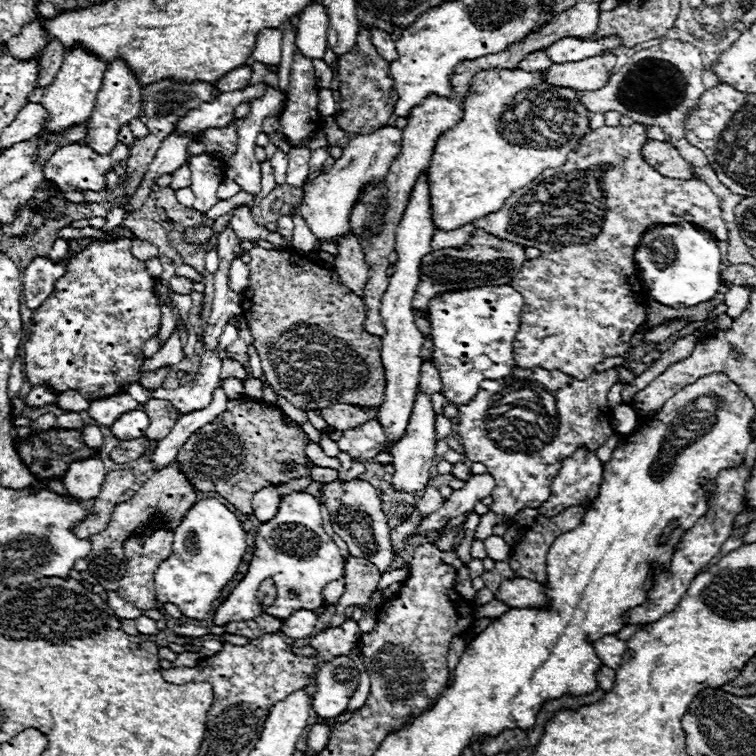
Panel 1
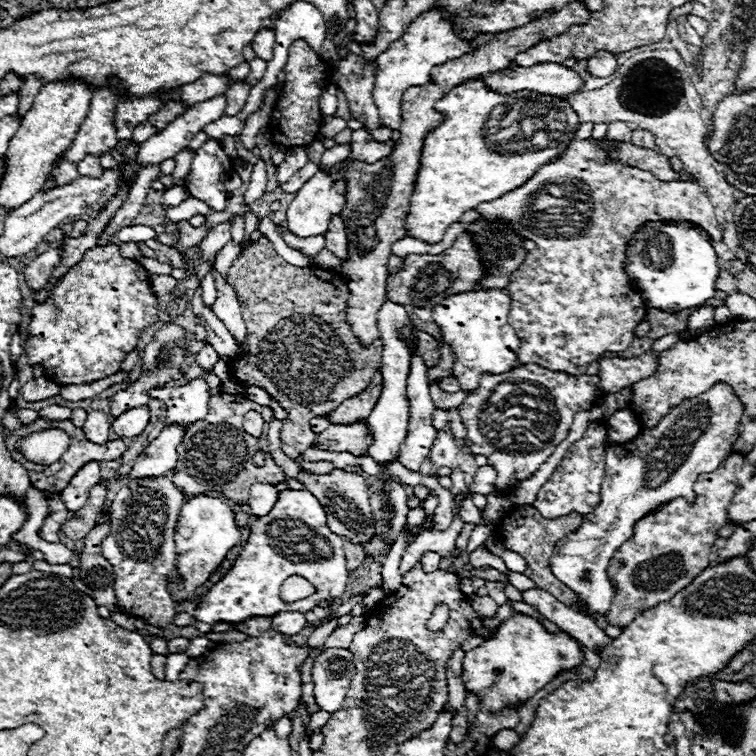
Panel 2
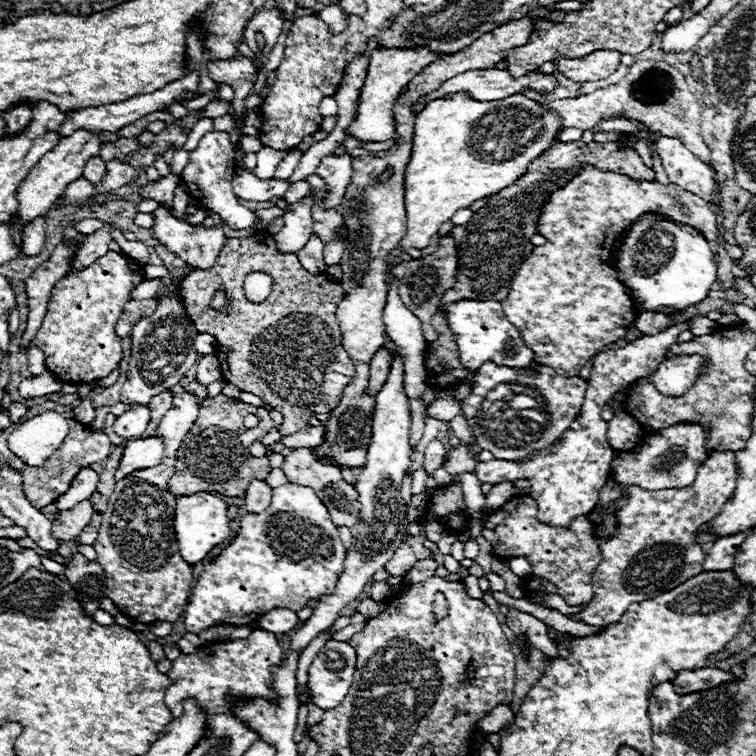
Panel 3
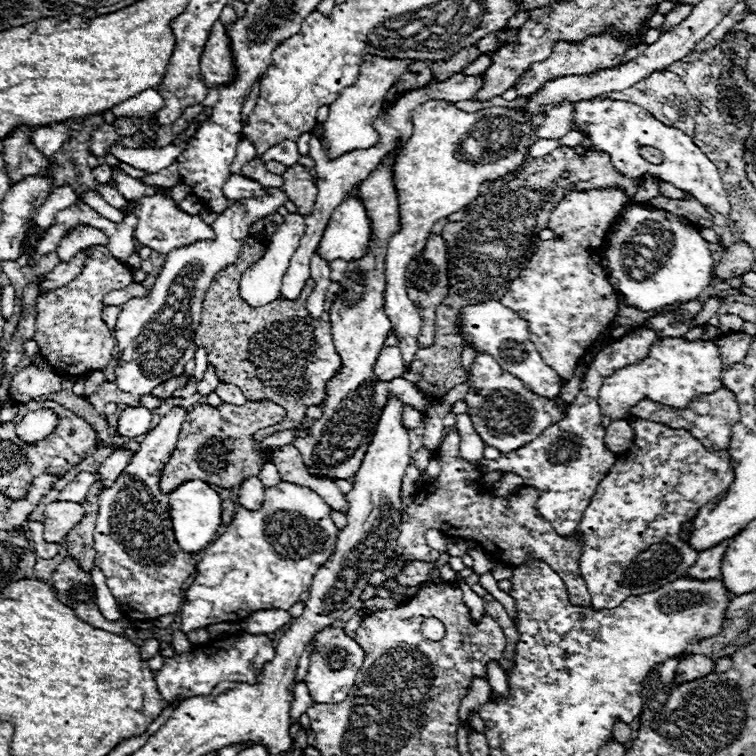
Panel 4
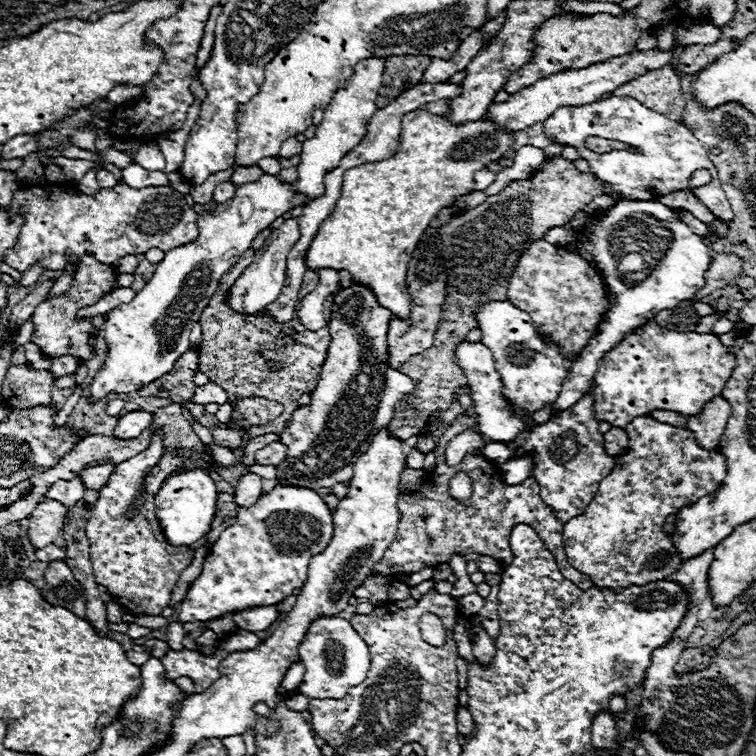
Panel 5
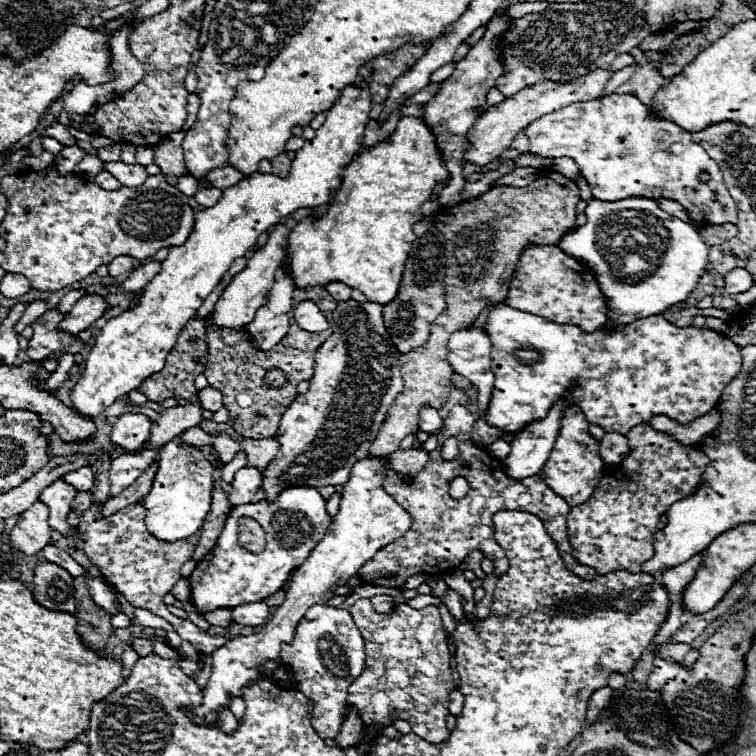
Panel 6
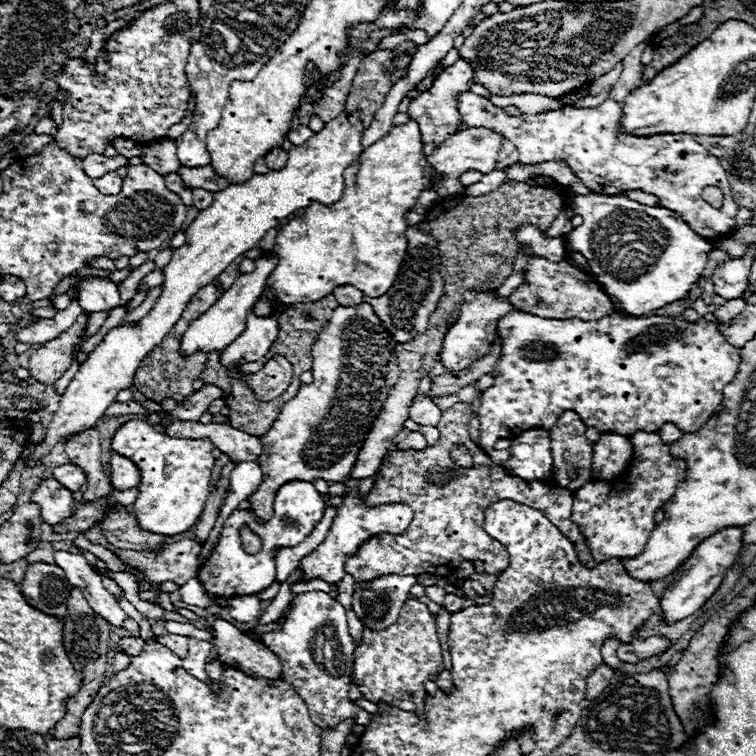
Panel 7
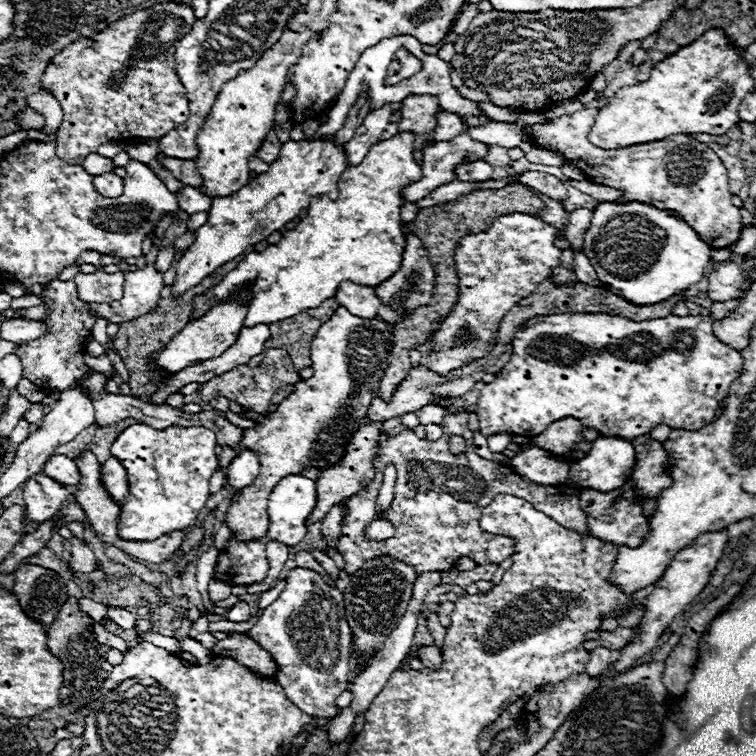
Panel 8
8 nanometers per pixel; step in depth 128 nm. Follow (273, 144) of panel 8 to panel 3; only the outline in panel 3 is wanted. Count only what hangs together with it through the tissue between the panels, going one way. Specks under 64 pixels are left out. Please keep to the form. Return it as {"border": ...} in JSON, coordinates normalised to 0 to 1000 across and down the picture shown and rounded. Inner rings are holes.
{"border":[[[397,238],[381,249],[381,254],[376,257],[376,265],[378,265],[378,270],[389,270],[389,267],[399,265],[405,257],[410,257],[410,246],[405,238]],[[415,272],[413,275],[413,288],[415,288],[415,307],[423,312],[423,317],[429,317],[429,323],[444,317],[444,312],[450,310],[450,302],[455,296],[452,283],[447,283],[439,275],[426,278],[423,272]]]}

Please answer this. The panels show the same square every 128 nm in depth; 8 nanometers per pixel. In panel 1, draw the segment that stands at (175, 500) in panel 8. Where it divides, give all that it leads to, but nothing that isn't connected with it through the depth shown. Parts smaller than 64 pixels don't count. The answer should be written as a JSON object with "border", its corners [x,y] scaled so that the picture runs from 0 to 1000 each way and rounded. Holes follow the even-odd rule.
{"border":[[[172,542],[164,545],[151,561],[148,561],[148,574],[156,582],[177,582],[188,579],[196,566],[196,550],[188,542]],[[286,659],[262,661],[230,704],[228,735],[206,751],[204,778],[209,794],[233,799],[251,820],[272,820],[286,804],[283,796],[294,796],[294,780],[315,759],[325,730],[325,701],[310,677]]]}

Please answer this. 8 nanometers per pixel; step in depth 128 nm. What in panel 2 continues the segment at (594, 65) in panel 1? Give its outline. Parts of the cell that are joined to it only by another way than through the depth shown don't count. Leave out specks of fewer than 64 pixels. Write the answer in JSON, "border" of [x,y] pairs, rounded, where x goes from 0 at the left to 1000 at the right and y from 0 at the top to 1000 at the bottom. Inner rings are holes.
{"border":[[[735,82],[709,85],[704,90],[693,90],[693,87],[669,90],[643,98],[638,103],[651,119],[661,124],[672,124],[683,119],[706,119],[714,124],[749,127],[765,122],[765,114],[772,114],[772,106],[765,95]]]}

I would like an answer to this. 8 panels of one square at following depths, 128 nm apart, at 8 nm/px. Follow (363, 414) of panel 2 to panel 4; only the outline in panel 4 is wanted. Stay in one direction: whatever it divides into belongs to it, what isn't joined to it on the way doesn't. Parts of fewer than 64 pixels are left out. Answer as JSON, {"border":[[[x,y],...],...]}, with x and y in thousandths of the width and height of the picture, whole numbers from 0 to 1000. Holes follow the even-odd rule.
{"border":[[[508,458],[497,476],[497,497],[503,497],[503,503],[521,503],[532,499],[534,491],[534,478],[526,458]]]}

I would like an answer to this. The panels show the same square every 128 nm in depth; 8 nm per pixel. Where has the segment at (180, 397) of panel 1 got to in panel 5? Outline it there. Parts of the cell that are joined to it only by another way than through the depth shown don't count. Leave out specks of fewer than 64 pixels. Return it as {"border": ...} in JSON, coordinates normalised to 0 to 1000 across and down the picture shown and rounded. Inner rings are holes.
{"border":[[[206,566],[204,574],[201,574],[201,587],[185,598],[185,603],[175,603],[172,608],[167,608],[164,614],[156,614],[148,624],[148,632],[143,635],[140,646],[132,648],[132,656],[130,656],[130,664],[124,667],[124,675],[122,675],[122,683],[116,688],[116,696],[114,696],[114,709],[119,714],[119,743],[122,743],[122,751],[124,751],[124,762],[127,762],[127,770],[132,775],[138,775],[148,788],[148,794],[153,799],[159,799],[161,804],[167,804],[164,810],[169,812],[177,812],[177,815],[209,815],[214,812],[217,804],[225,802],[225,788],[228,788],[228,780],[241,759],[241,754],[246,754],[254,743],[254,735],[257,735],[257,728],[249,725],[249,722],[228,722],[217,704],[214,704],[214,696],[206,685],[206,677],[204,677],[204,656],[190,651],[190,630],[196,630],[196,624],[209,614],[209,608],[214,606],[217,601],[217,569]]]}

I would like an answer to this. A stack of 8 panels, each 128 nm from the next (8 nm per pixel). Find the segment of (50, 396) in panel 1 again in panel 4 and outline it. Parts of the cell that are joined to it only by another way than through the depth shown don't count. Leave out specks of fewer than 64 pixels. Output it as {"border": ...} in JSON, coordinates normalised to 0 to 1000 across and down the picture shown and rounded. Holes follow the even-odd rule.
{"border":[[[37,484],[16,500],[11,519],[13,519],[16,529],[29,534],[29,532],[48,529],[50,524],[82,516],[79,505],[82,503],[77,495],[71,495],[66,489],[53,489],[48,484]]]}

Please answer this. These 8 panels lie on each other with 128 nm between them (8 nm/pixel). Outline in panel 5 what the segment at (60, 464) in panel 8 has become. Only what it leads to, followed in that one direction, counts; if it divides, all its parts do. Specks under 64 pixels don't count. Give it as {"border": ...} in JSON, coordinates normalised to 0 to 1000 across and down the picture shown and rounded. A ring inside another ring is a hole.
{"border":[[[140,611],[140,614],[124,616],[124,619],[114,619],[111,624],[106,624],[106,632],[108,632],[108,638],[111,638],[114,646],[124,646],[124,648],[132,651],[143,640],[143,632],[151,624],[151,616],[153,614]]]}

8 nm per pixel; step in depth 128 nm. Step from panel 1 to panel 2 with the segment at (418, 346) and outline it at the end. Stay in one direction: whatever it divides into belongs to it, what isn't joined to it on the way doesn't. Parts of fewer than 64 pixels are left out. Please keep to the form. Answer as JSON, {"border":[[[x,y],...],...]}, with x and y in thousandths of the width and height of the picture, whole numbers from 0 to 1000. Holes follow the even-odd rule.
{"border":[[[511,394],[511,399],[503,405],[500,413],[500,429],[503,429],[503,447],[508,452],[508,468],[505,468],[505,524],[497,532],[495,542],[487,550],[487,563],[495,571],[495,587],[487,593],[487,603],[492,603],[500,614],[511,614],[516,608],[526,606],[529,587],[537,579],[537,566],[540,566],[540,524],[537,524],[537,503],[542,495],[542,479],[545,479],[545,458],[537,450],[545,450],[550,455],[550,442],[548,431],[542,426],[540,413],[534,405],[519,399]]]}

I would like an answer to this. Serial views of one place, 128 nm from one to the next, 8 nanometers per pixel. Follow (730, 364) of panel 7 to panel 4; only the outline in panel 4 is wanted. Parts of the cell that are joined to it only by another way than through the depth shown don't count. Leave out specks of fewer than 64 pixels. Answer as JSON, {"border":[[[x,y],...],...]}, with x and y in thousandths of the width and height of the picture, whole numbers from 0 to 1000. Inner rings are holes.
{"border":[[[646,397],[638,402],[624,402],[611,407],[608,413],[608,444],[614,447],[614,455],[619,455],[630,466],[646,466],[653,471],[653,476],[675,495],[685,497],[698,513],[704,513],[709,521],[733,526],[738,524],[743,513],[743,500],[720,481],[717,471],[712,468],[709,458],[698,450],[698,431],[693,423],[688,423],[677,410],[664,405],[659,397]],[[876,447],[860,460],[854,476],[839,484],[828,484],[799,503],[794,513],[794,540],[799,550],[828,553],[831,542],[852,524],[865,532],[884,534],[892,540],[907,540],[910,532],[923,521],[944,519],[955,511],[955,479],[950,460],[942,450],[910,452],[905,447]]]}

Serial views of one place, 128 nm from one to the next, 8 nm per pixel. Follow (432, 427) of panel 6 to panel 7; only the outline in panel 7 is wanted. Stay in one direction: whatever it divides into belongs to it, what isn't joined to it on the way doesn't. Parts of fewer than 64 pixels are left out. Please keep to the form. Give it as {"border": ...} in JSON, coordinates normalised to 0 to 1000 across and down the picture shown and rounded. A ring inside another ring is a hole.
{"border":[[[558,499],[558,508],[553,515],[553,521],[548,529],[548,534],[542,537],[542,553],[558,563],[579,563],[582,558],[582,540],[563,524],[566,521],[566,511],[569,511],[569,500]]]}

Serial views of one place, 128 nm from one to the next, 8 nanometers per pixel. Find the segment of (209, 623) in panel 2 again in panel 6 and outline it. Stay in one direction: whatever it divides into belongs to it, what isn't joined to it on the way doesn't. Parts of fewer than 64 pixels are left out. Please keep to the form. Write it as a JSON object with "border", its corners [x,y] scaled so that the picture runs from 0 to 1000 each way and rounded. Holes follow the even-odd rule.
{"border":[[[407,643],[378,646],[376,651],[370,651],[370,656],[362,664],[344,661],[339,667],[320,667],[317,672],[307,672],[286,722],[262,743],[259,754],[249,765],[254,804],[262,812],[272,812],[272,810],[291,807],[291,804],[312,804],[317,799],[347,796],[354,788],[370,783],[373,775],[378,775],[378,770],[384,767],[384,759],[397,751],[397,746],[410,735],[413,725],[431,709],[437,693],[439,693],[439,683],[434,683],[434,677],[431,677],[431,661],[423,656],[423,651],[418,646],[407,646]],[[320,683],[336,685],[352,704],[352,722],[344,733],[328,730],[315,717],[315,685],[320,685]]]}

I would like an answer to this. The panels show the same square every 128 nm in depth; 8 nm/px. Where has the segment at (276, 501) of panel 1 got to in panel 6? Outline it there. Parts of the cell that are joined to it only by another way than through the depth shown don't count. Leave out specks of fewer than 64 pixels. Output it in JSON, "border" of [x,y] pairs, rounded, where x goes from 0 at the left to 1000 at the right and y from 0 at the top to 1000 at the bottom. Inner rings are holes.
{"border":[[[317,619],[310,627],[310,638],[307,638],[307,648],[302,653],[302,661],[307,669],[317,669],[317,667],[328,667],[333,664],[333,656],[341,651],[341,646],[347,643],[347,624],[341,619]]]}

